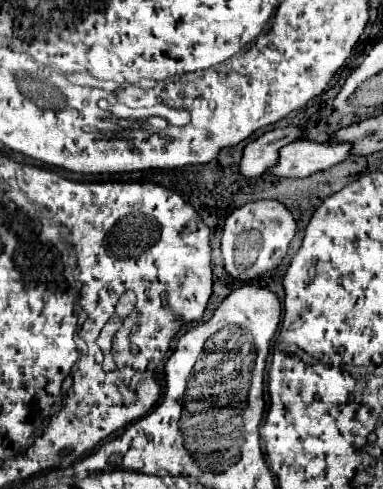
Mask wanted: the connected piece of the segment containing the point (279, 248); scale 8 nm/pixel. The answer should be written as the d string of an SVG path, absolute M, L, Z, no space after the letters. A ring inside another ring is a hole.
M272 199L250 201L238 209L234 209L222 227L222 257L224 267L230 277L240 281L254 281L262 273L274 269L284 259L290 241L296 233L296 221L290 209Z

